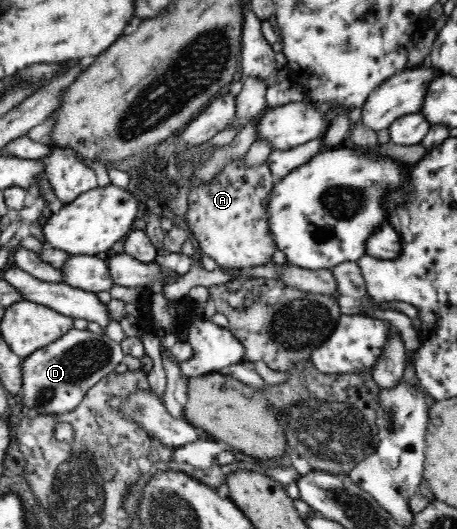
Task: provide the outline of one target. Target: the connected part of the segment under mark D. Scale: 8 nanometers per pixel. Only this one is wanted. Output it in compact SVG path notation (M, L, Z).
M73 327L67 335L22 359L23 405L27 408L35 408L39 415L63 414L75 410L85 398L87 391L104 376L113 373L125 356L121 345L105 334L93 334L88 329L77 330Z

